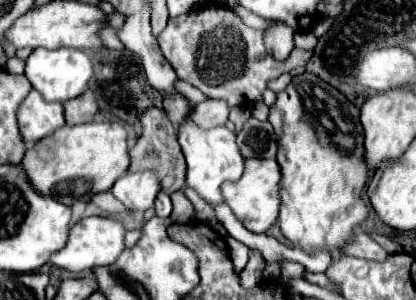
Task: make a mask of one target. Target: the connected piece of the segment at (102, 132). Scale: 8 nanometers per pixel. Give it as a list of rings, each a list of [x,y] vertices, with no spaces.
[[[83,123],[83,125],[65,125],[63,129],[57,129],[57,133],[37,141],[23,159],[23,169],[33,183],[35,189],[39,189],[43,195],[53,197],[55,201],[61,201],[65,205],[73,205],[77,199],[89,201],[93,195],[101,191],[109,191],[113,183],[129,169],[129,151],[127,151],[127,131],[121,123]]]

